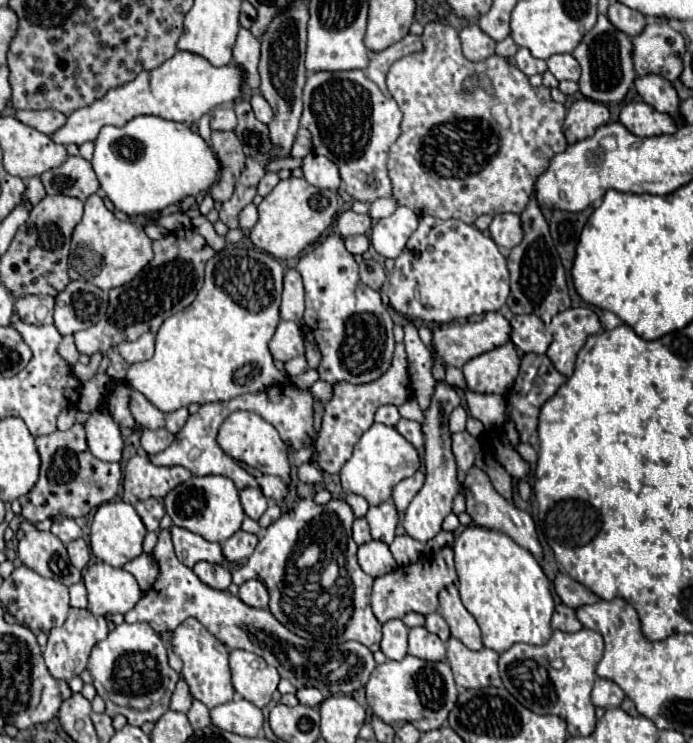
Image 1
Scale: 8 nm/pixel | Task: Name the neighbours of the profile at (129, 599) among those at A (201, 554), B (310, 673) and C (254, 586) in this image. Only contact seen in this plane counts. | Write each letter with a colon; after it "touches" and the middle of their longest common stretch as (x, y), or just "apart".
A: apart
B: touches (135, 605)
C: apart

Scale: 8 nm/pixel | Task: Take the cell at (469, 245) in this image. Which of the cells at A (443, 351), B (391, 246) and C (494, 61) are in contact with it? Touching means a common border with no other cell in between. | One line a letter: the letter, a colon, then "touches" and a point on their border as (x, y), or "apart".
A: touches (450, 321)
B: touches (408, 239)
C: touches (447, 218)

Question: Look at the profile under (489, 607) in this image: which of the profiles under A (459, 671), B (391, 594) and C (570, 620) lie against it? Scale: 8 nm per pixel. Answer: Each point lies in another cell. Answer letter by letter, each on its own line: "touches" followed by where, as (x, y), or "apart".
A: touches (491, 649)
B: touches (454, 565)
C: touches (550, 619)

